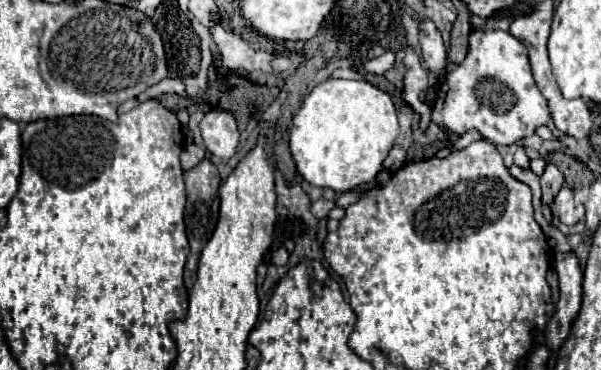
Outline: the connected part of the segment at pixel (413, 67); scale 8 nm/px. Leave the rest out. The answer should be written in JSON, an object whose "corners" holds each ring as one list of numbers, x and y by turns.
{"corners":[[406,46,406,56,404,56,404,64,406,64,406,78,404,78,404,100,414,108,414,112,420,116,420,126,426,128,426,124,430,122,430,106,426,106,420,98,418,92,422,92,422,88,428,84,428,74,426,70,420,66,420,58,416,54,416,50,412,46]]}

